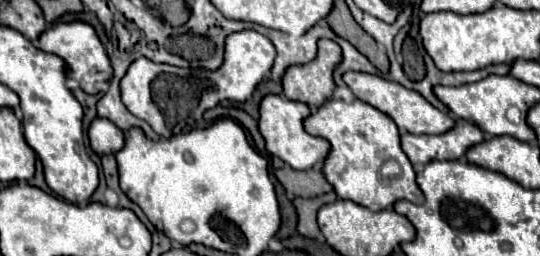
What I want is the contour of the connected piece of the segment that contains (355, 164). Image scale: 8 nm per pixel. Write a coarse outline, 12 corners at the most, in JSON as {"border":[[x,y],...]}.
{"border":[[331,98],[305,130],[331,142],[323,172],[369,210],[423,204],[399,128]]}

